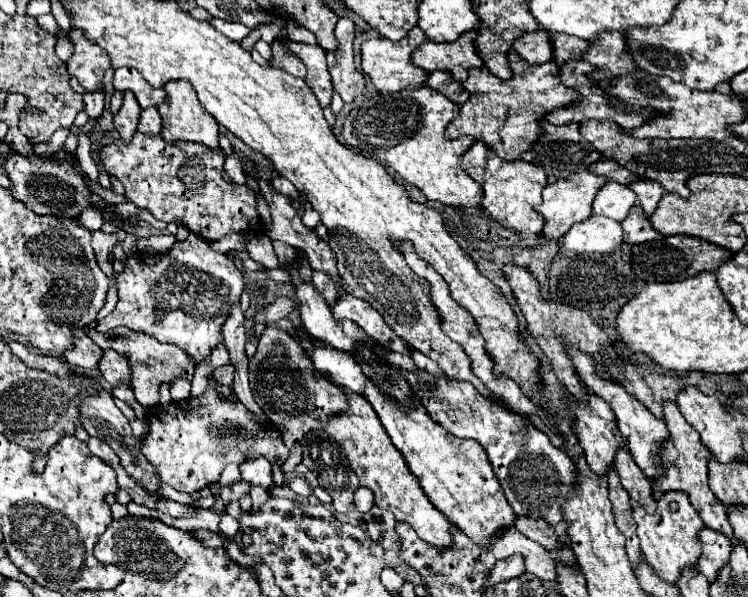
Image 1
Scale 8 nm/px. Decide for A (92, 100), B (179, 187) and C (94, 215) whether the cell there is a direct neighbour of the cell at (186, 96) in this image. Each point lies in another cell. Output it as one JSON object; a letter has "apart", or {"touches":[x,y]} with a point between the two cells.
{"A":"apart","B":{"touches":[188,140]},"C":"apart"}

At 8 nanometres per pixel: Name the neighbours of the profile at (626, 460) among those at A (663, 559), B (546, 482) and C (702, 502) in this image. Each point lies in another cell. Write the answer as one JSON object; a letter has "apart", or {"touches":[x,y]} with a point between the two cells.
{"A":{"touches":[645,508]},"B":"apart","C":{"touches":[651,489]}}

